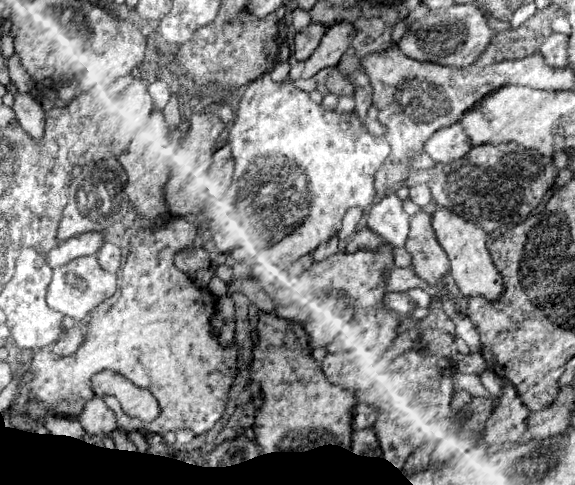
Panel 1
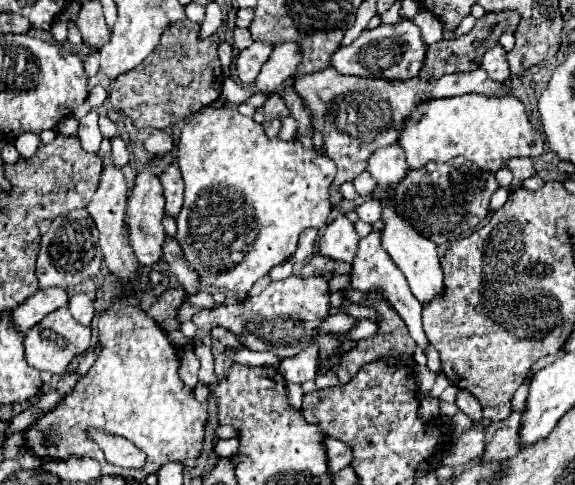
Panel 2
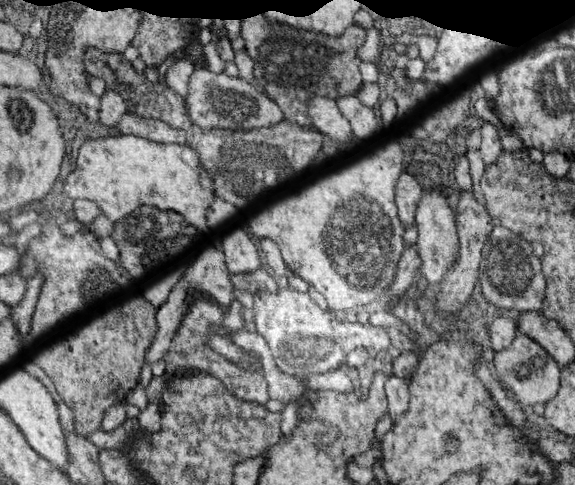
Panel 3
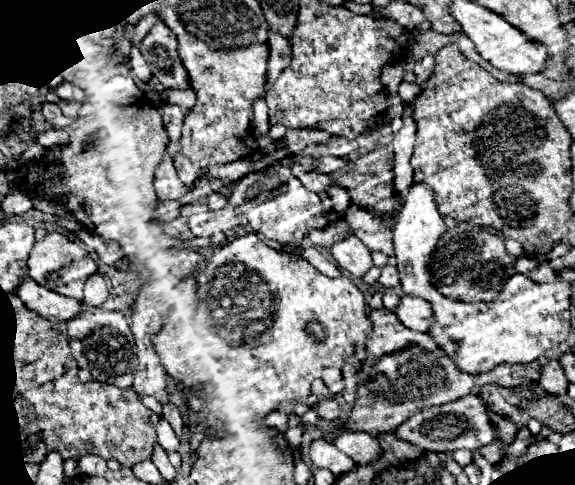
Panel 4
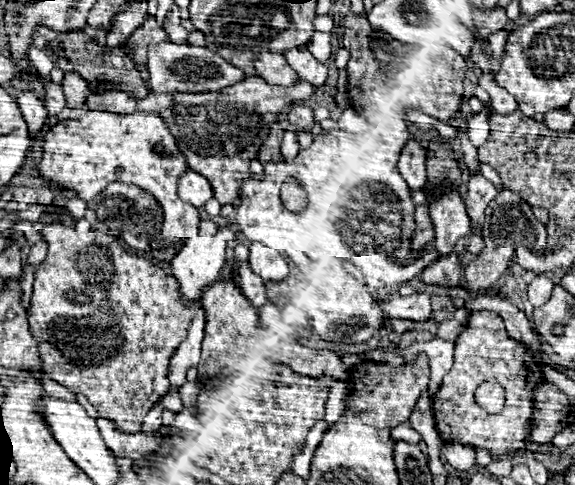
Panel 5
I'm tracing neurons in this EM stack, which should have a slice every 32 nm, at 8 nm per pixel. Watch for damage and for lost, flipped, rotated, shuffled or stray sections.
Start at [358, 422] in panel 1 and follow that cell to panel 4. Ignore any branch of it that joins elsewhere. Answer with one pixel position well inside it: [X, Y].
[278, 50]

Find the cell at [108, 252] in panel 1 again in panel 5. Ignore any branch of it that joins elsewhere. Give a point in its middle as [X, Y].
[540, 291]

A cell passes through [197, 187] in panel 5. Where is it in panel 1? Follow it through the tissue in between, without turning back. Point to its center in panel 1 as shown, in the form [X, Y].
[446, 145]

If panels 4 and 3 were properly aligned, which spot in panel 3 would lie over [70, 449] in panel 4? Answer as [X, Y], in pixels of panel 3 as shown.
[574, 188]

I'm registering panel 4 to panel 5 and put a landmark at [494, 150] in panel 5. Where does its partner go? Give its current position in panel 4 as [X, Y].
[146, 423]

